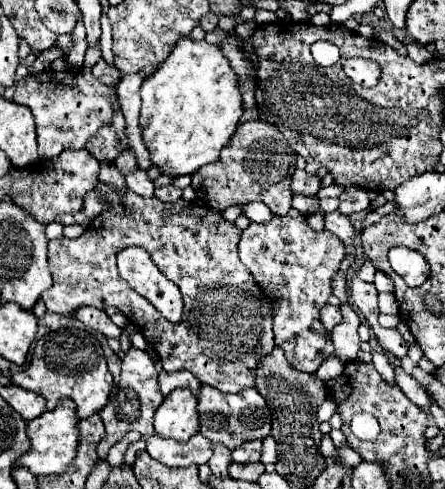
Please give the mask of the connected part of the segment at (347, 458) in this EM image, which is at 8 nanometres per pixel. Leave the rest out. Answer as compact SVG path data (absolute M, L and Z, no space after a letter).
M344 445L344 447L338 449L338 459L336 459L336 461L338 461L338 463L346 463L346 465L350 465L350 467L356 467L356 465L362 461L362 457L356 455L356 451L354 451L352 447Z

